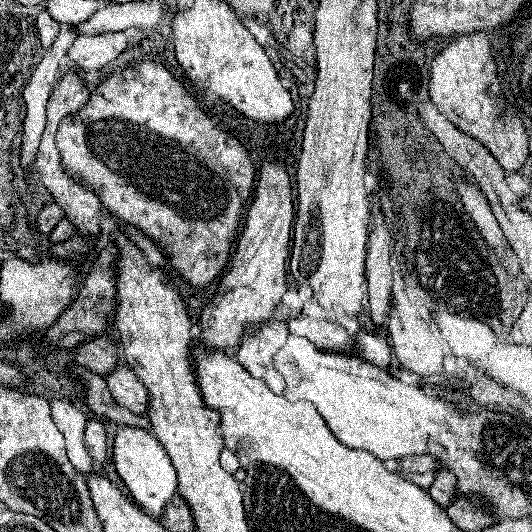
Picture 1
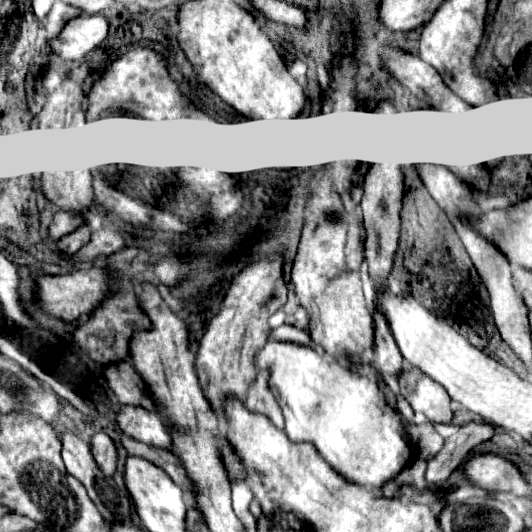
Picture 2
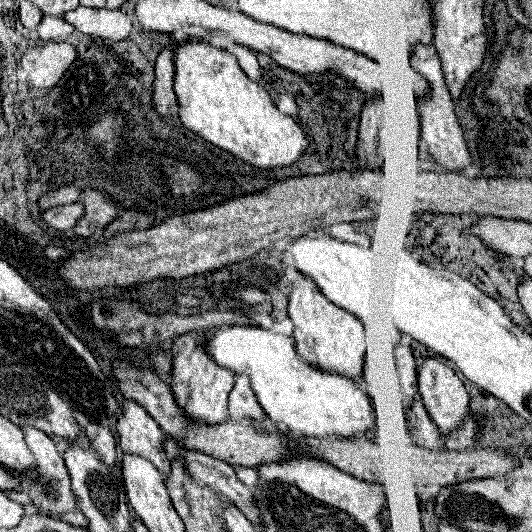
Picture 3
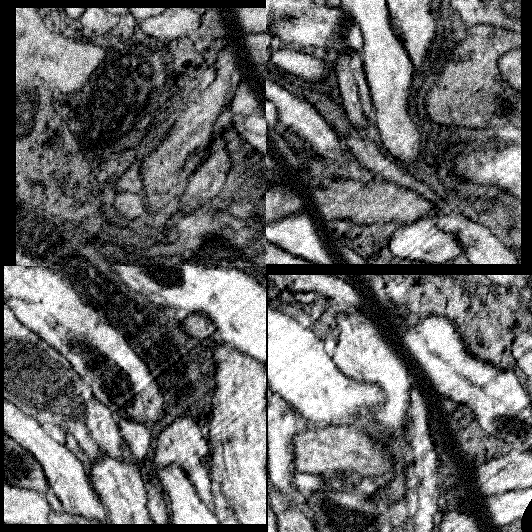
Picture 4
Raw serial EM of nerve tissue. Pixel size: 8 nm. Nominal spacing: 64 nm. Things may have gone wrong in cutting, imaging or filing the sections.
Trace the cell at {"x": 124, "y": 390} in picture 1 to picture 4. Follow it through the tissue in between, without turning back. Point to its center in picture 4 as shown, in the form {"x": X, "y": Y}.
{"x": 181, "y": 443}

